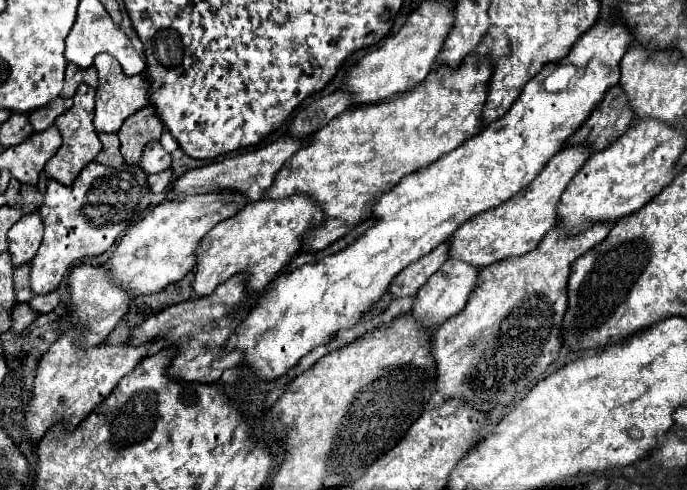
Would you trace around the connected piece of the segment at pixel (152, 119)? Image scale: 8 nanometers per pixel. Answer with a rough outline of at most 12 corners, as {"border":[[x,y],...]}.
{"border":[[153,106],[137,110],[117,136],[123,160],[139,164],[143,146],[159,140],[163,124]]}

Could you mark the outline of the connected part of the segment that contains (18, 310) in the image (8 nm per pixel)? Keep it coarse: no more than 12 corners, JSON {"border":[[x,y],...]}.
{"border":[[15,304],[11,330],[23,332],[35,318],[29,304]]}

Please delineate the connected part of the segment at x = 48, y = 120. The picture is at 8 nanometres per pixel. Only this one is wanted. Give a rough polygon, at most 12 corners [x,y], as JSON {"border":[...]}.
{"border":[[63,98],[33,110],[29,122],[35,132],[53,126],[55,118],[65,112]]}

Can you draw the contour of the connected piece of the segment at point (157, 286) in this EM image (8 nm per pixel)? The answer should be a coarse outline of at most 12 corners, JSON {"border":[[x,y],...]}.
{"border":[[247,198],[161,202],[131,226],[111,278],[145,296],[197,264],[197,244]]}

